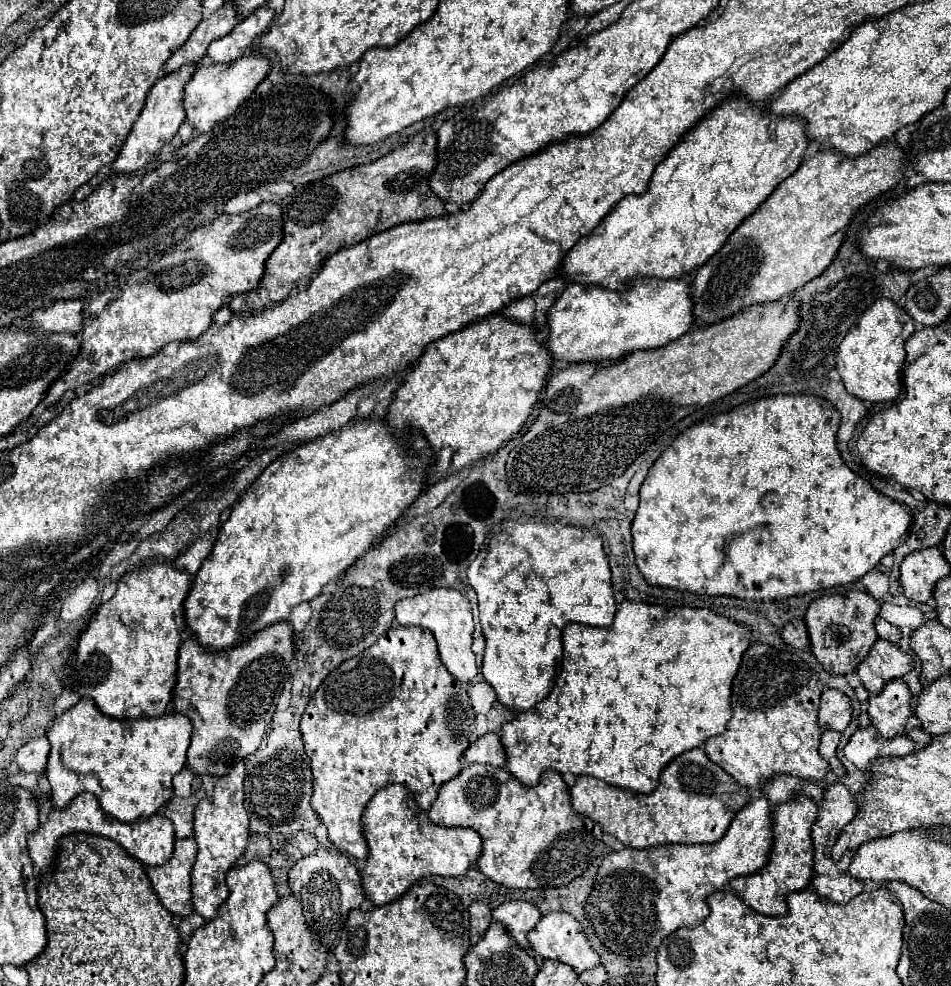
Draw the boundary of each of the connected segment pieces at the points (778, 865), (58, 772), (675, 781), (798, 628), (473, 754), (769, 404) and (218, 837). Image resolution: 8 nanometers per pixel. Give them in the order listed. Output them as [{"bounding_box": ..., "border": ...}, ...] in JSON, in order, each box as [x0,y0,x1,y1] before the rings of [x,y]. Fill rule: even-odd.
[{"bounding_box":[730,797,818,915],"border":[[[798,797],[796,801],[788,801],[778,805],[774,811],[774,847],[768,863],[752,875],[736,877],[730,881],[730,887],[738,893],[738,897],[762,915],[786,915],[788,903],[786,895],[794,891],[808,889],[814,877],[814,843],[812,843],[812,825],[816,823],[818,805],[810,797]]]},{"bounding_box":[44,699,190,823],"border":[[[80,699],[74,707],[58,715],[46,733],[52,749],[44,775],[52,787],[54,809],[68,807],[76,795],[88,791],[98,797],[102,811],[114,815],[124,823],[132,823],[138,817],[154,815],[164,803],[172,799],[172,777],[184,769],[190,735],[190,719],[178,713],[162,715],[156,719],[112,719],[102,715],[92,699]]]},{"bounding_box":[570,749,750,849],"border":[[[692,749],[672,759],[660,775],[658,787],[650,795],[620,789],[592,775],[580,775],[570,789],[572,807],[600,823],[604,833],[614,835],[624,845],[646,849],[664,843],[714,843],[730,827],[734,815],[748,803],[750,795],[720,765],[712,763],[704,749]]]},{"bounding_box":[782,619,810,649],"border":[[[794,619],[790,623],[786,623],[786,627],[782,629],[782,639],[796,649],[810,649],[810,637],[808,637],[808,629],[806,623],[802,619]]]},{"bounding_box":[464,733,506,767],"border":[[[496,733],[482,735],[476,743],[472,743],[464,751],[464,759],[468,763],[504,767],[506,765],[506,751],[504,751],[504,745],[500,743],[500,735],[496,735]]]},{"bounding_box":[632,395,910,601],"border":[[[774,395],[760,401],[738,405],[726,413],[717,414],[714,421],[698,422],[688,427],[684,433],[680,433],[650,467],[648,477],[640,487],[640,505],[632,521],[632,541],[636,565],[642,577],[650,585],[658,587],[670,587],[698,595],[732,595],[750,601],[786,599],[818,589],[848,585],[862,579],[880,563],[884,555],[892,553],[898,545],[904,543],[910,525],[910,513],[902,503],[874,491],[868,481],[860,479],[852,469],[846,467],[836,449],[838,425],[840,415],[834,409],[834,405],[826,399],[814,395]]]},{"bounding_box":[192,763,250,919],"border":[[[236,763],[230,773],[220,777],[214,785],[214,795],[202,799],[194,811],[194,839],[198,843],[198,857],[192,869],[192,903],[196,913],[204,919],[214,919],[222,901],[228,899],[226,873],[248,843],[250,819],[244,809],[244,763]]]}]

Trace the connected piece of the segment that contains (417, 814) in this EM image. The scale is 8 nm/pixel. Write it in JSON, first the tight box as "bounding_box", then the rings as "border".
{"bounding_box":[362,785,482,905],"border":[[[386,785],[368,803],[364,811],[364,835],[368,841],[368,859],[362,871],[362,887],[374,905],[386,905],[406,893],[410,883],[428,877],[464,877],[482,855],[482,839],[474,829],[442,827],[428,819],[410,791],[402,785]]]}

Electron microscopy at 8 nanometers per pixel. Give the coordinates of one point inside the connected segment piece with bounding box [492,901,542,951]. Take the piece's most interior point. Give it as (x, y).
(518, 917)

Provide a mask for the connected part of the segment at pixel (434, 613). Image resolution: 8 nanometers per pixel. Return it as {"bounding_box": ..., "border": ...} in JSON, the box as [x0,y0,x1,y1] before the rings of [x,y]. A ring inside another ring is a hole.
{"bounding_box":[396,587,476,683],"border":[[[438,587],[428,593],[408,597],[396,603],[396,621],[398,625],[418,625],[434,633],[438,641],[438,653],[446,669],[462,683],[468,683],[476,677],[476,657],[472,653],[472,633],[474,633],[474,621],[472,621],[472,609],[468,599],[456,591],[456,589],[446,589]]]}

